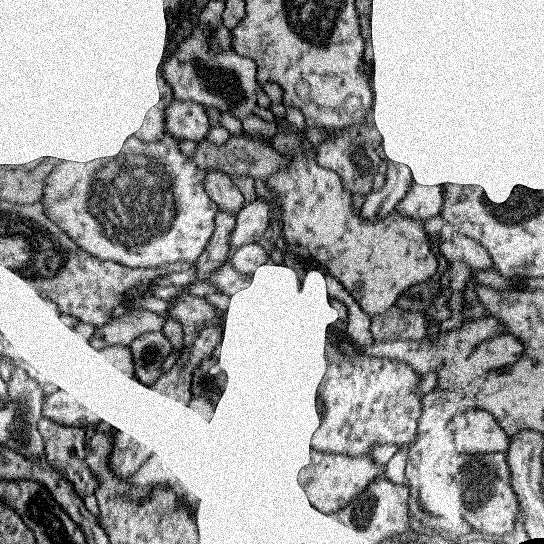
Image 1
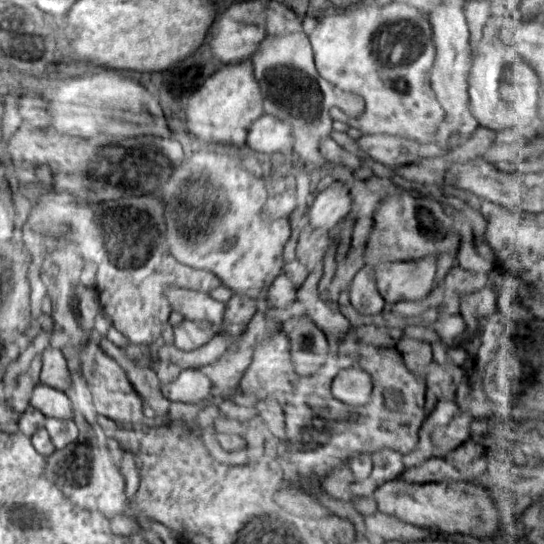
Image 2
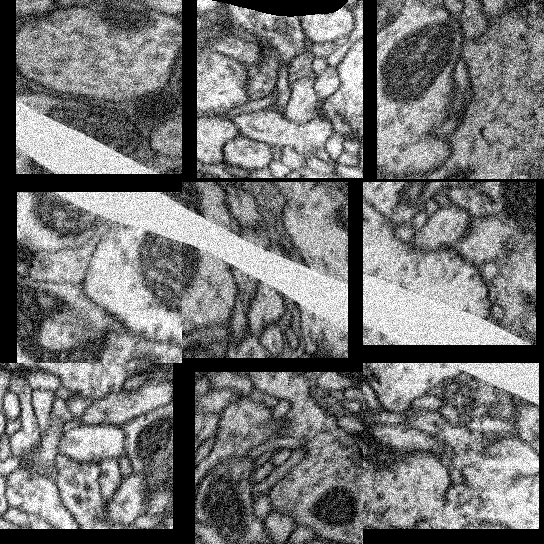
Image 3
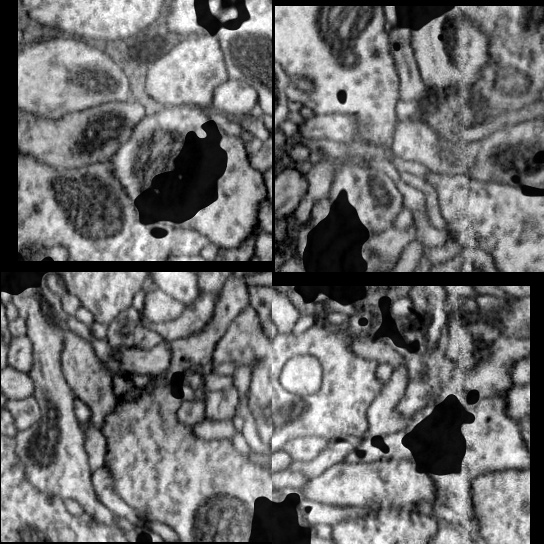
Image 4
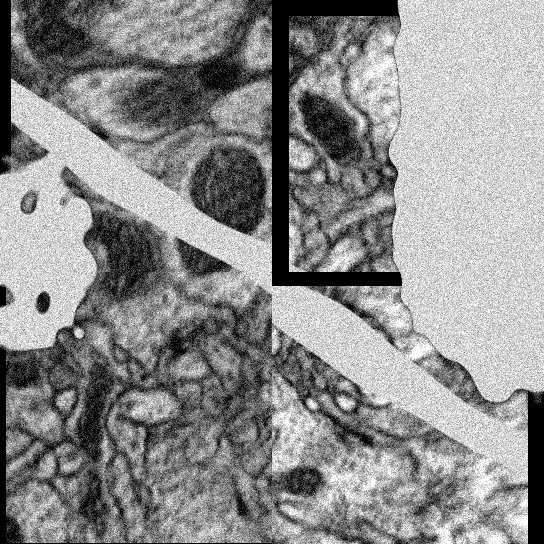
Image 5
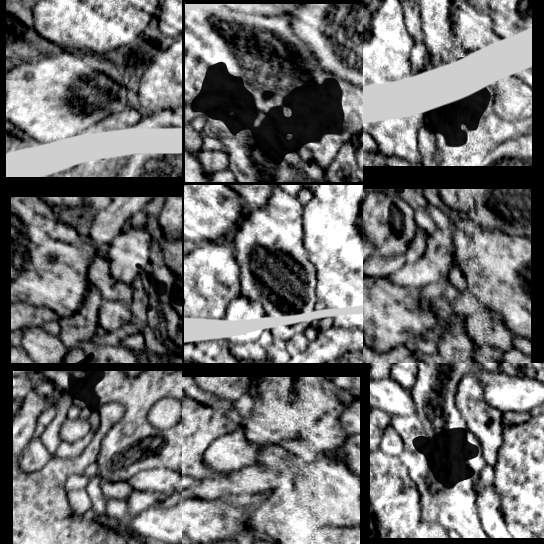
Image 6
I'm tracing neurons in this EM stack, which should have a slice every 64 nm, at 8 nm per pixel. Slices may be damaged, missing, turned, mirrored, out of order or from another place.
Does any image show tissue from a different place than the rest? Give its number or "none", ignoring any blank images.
none

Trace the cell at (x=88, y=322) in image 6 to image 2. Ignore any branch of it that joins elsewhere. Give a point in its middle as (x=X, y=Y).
(x=238, y=313)

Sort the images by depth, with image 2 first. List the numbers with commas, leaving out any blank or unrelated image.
2, 4, 6, 5, 1, 3

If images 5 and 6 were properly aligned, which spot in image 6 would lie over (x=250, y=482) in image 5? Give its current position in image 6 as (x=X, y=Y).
(x=79, y=483)

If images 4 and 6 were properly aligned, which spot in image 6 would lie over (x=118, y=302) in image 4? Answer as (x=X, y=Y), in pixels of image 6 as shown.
(x=338, y=148)

